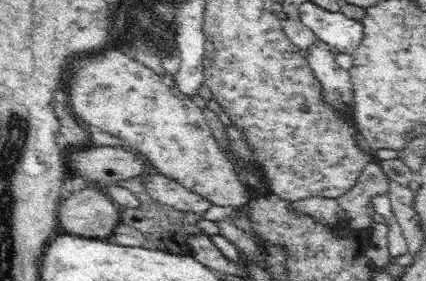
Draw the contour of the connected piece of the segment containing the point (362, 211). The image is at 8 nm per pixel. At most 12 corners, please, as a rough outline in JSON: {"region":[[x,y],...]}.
{"region":[[371,161],[338,203],[347,227],[371,230],[380,196],[390,181]]}

